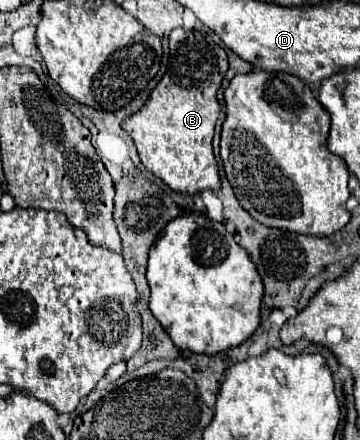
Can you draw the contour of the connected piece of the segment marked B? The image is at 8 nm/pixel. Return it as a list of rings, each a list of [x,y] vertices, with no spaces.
[[[175,28],[169,36],[169,70],[151,92],[145,106],[127,118],[121,128],[137,146],[143,166],[159,176],[171,190],[199,194],[221,188],[213,156],[213,130],[221,114],[217,90],[227,74],[227,54],[215,32],[185,32]]]

